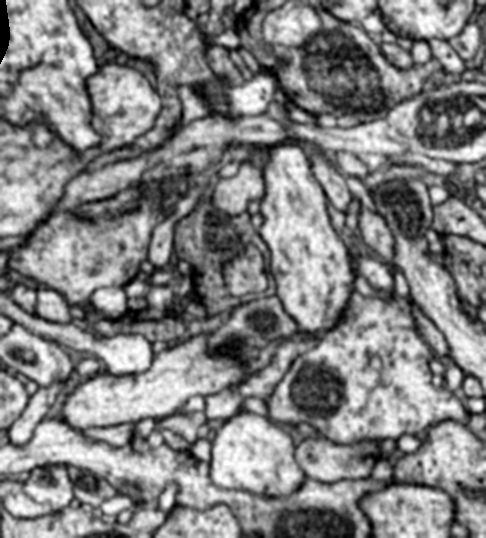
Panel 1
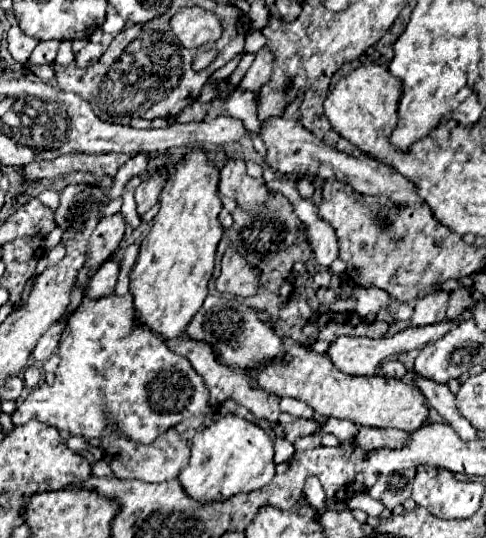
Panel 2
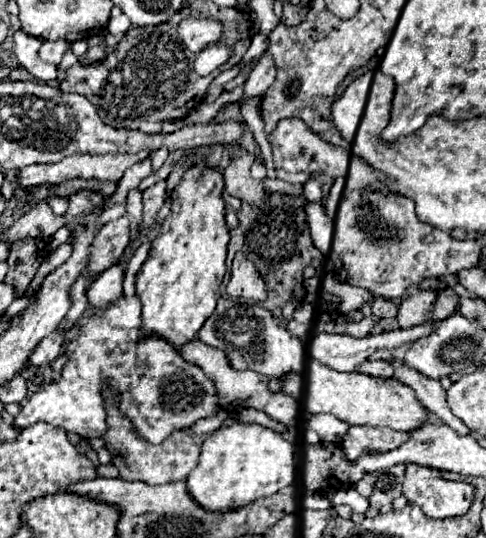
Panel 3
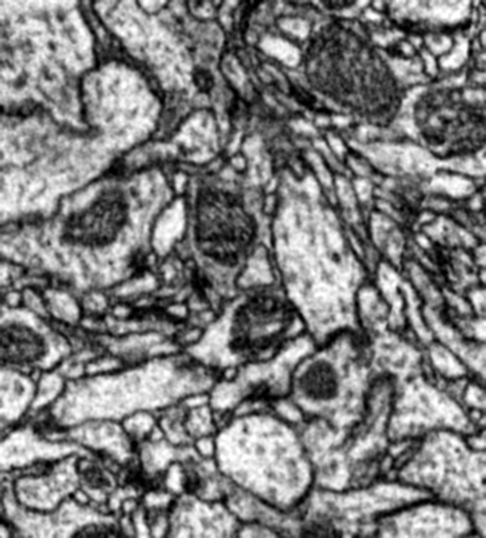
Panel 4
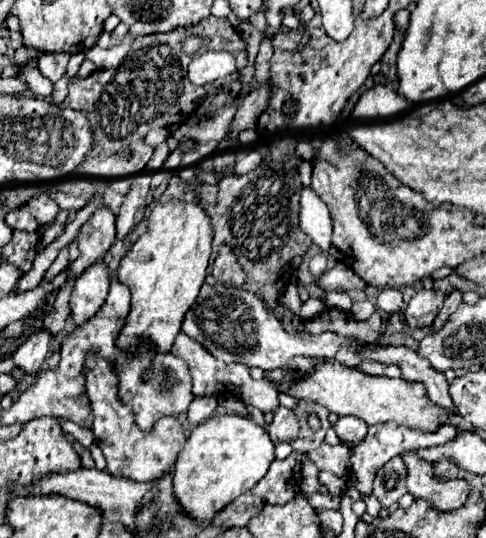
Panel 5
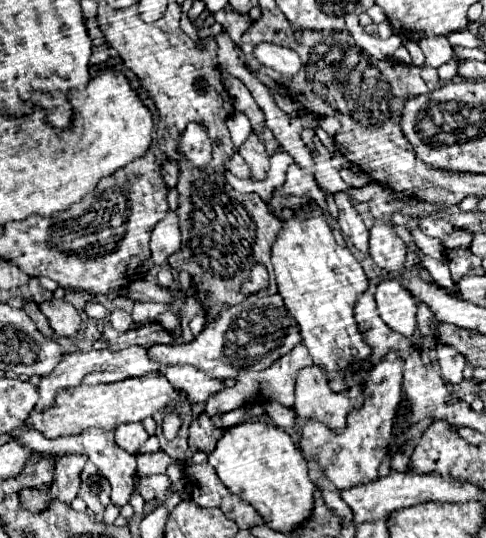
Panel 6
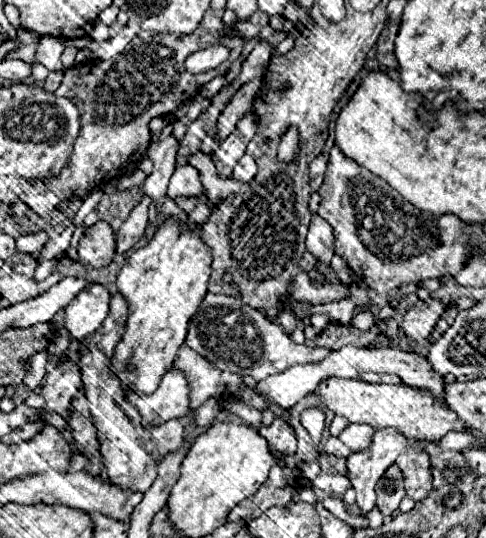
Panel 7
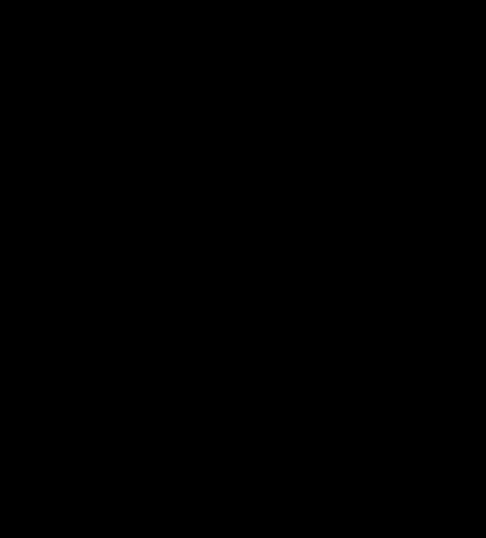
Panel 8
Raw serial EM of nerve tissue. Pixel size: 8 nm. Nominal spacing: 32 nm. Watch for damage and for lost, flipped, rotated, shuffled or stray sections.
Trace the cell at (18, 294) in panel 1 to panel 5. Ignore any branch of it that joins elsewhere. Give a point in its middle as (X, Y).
(454, 300)

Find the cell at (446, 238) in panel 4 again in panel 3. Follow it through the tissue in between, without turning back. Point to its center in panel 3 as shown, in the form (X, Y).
(40, 223)

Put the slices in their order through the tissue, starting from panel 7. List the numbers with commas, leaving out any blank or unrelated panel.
7, 6, 5, 4, 3, 2, 1

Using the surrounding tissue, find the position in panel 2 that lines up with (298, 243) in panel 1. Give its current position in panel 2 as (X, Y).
(187, 243)

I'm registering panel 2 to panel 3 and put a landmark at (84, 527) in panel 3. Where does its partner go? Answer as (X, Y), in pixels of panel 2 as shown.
(76, 525)

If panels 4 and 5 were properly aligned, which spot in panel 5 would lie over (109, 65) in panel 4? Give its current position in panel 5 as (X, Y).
(383, 90)

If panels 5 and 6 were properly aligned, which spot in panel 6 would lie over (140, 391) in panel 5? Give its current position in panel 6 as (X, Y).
(343, 398)

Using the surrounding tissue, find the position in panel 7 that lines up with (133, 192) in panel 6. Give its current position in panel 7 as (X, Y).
(352, 192)

